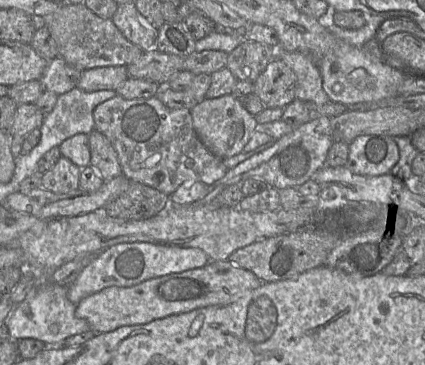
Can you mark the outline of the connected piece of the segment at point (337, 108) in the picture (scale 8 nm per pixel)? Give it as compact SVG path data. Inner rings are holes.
M295 99L283 108L281 120L296 128L322 116L336 117L346 110L347 106L338 102L328 101L325 104L317 105L311 101Z

